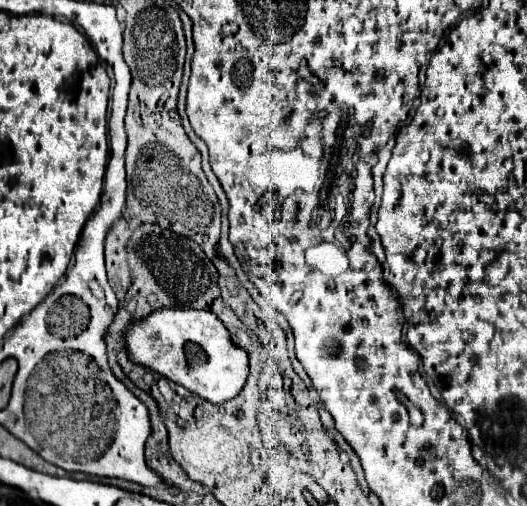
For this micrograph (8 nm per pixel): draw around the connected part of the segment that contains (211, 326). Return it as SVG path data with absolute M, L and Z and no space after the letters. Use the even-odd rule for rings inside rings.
M154 310L142 320L132 320L132 324L122 332L122 340L126 354L134 364L150 368L214 404L234 398L242 390L248 376L248 354L234 346L226 326L206 310ZM192 352L194 356L190 356Z

